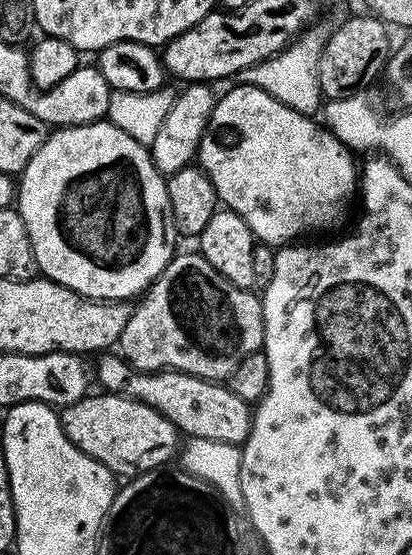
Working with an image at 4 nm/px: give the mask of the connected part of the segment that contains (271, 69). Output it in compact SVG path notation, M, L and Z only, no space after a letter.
M317 25L311 26L302 32L289 47L286 47L271 59L266 59L254 67L244 69L240 76L241 82L247 87L259 87L264 89L276 101L296 109L302 115L313 116L314 110L321 108L324 96L318 84L318 66L320 65L320 53L326 44L327 32L321 31Z

